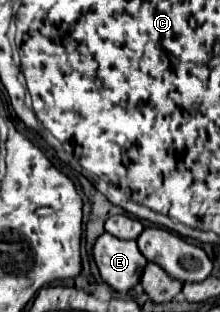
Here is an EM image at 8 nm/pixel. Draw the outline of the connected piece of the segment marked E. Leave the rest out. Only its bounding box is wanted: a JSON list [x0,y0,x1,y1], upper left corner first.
[93,232,147,292]

